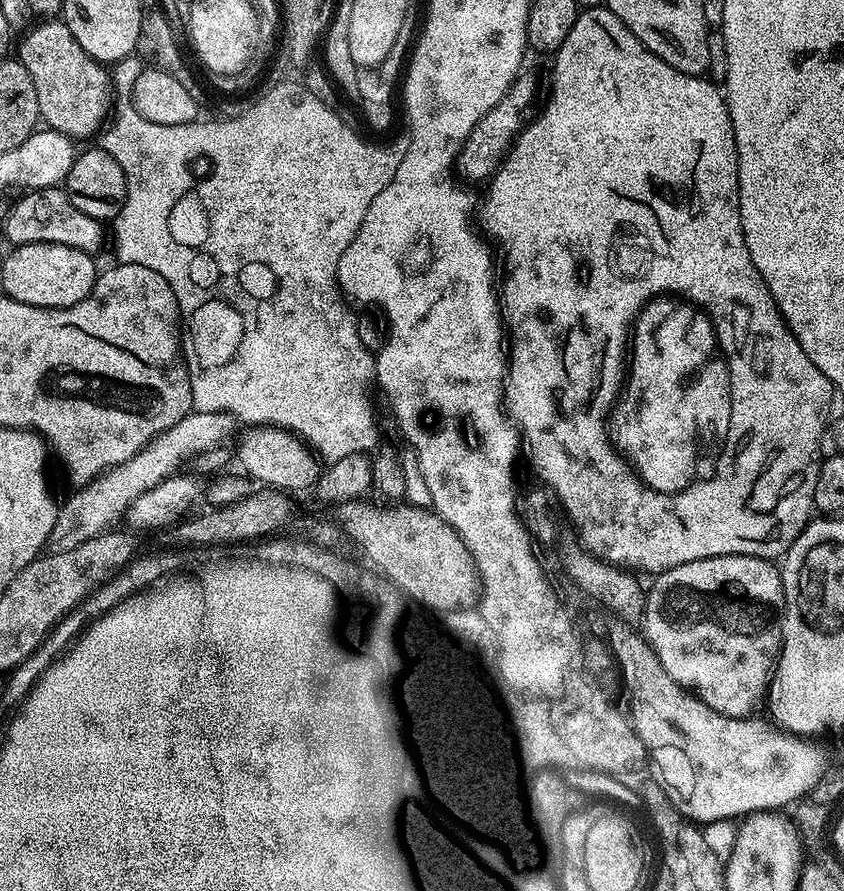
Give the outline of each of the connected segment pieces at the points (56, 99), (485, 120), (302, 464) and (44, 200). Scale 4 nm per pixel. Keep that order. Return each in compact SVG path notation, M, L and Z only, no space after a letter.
M48 18L37 24L40 25L36 29L33 27L27 33L29 36L21 44L19 41L18 60L24 64L30 78L34 78L34 94L38 94L40 120L43 123L48 123L45 125L51 131L60 132L63 136L79 138L79 136L94 135L93 137L95 137L105 127L110 116L110 109L114 104L114 84L110 76L108 80L108 72L104 69L107 67L90 54L86 54L86 50L82 50L82 46L78 46L78 42L70 34L70 30L63 19Z
M528 70L521 71L514 83L508 87L503 98L480 119L478 126L474 126L470 138L466 138L460 156L456 159L456 168L465 181L481 180L484 182L495 174L496 169L507 156L508 149L515 144L517 136L528 127L533 119L537 111L536 95L539 92L540 84L536 81L535 74Z
M253 425L244 431L238 446L238 460L247 477L260 479L263 485L287 492L310 490L319 483L321 461L298 434L275 425Z
M63 187L34 188L23 194L25 196L9 210L8 217L4 220L4 236L9 240L9 245L50 242L89 254L96 254L103 246L105 225L90 218L90 214L82 214L82 210L78 210L78 206L70 202Z

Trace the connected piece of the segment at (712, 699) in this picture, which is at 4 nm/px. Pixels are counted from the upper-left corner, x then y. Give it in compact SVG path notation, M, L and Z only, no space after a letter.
M715 556L714 558L702 558L694 562L686 562L682 566L674 566L670 570L659 573L656 580L646 592L644 602L644 615L642 617L642 635L647 640L648 645L656 652L656 657L662 662L664 672L680 685L681 688L699 697L704 708L713 708L718 714L723 716L738 716L748 718L760 704L760 699L765 699L770 688L770 681L774 675L774 665L780 655L780 626L782 623L782 613L784 611L784 583L780 577L780 568L771 559L762 556Z

